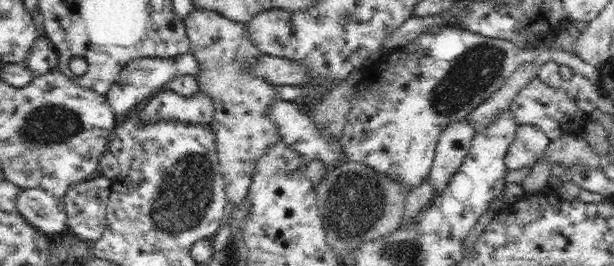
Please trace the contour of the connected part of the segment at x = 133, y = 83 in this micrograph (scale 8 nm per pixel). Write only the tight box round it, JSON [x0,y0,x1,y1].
[105,53,199,116]

